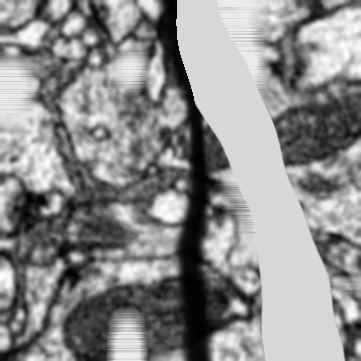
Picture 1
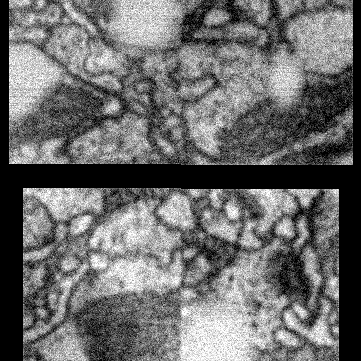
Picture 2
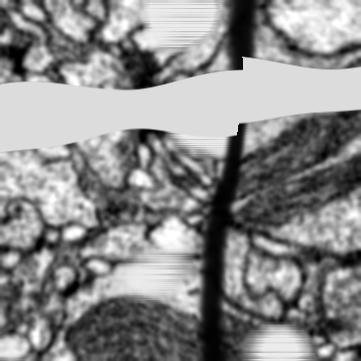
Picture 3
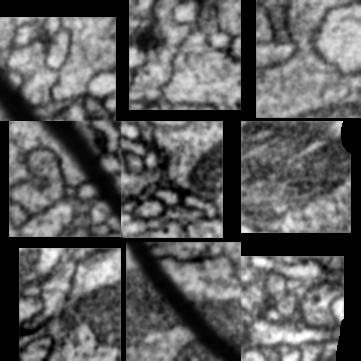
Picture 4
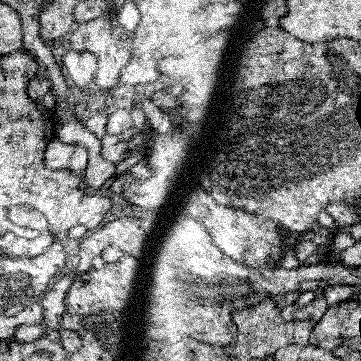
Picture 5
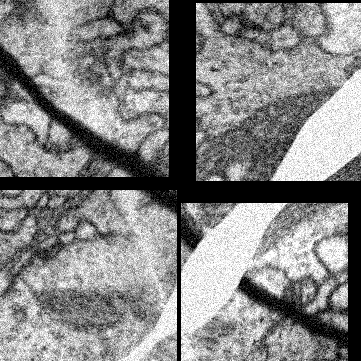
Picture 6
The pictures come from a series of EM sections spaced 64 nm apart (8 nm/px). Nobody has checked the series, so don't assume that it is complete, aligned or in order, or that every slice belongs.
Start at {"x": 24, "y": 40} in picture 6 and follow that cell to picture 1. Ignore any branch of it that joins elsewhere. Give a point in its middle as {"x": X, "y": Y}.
{"x": 69, "y": 49}

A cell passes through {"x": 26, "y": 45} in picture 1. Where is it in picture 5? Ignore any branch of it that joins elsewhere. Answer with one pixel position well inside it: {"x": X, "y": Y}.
{"x": 82, "y": 67}

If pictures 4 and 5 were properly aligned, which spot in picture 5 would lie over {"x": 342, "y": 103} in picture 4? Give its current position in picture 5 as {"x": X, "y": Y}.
{"x": 309, "y": 76}

